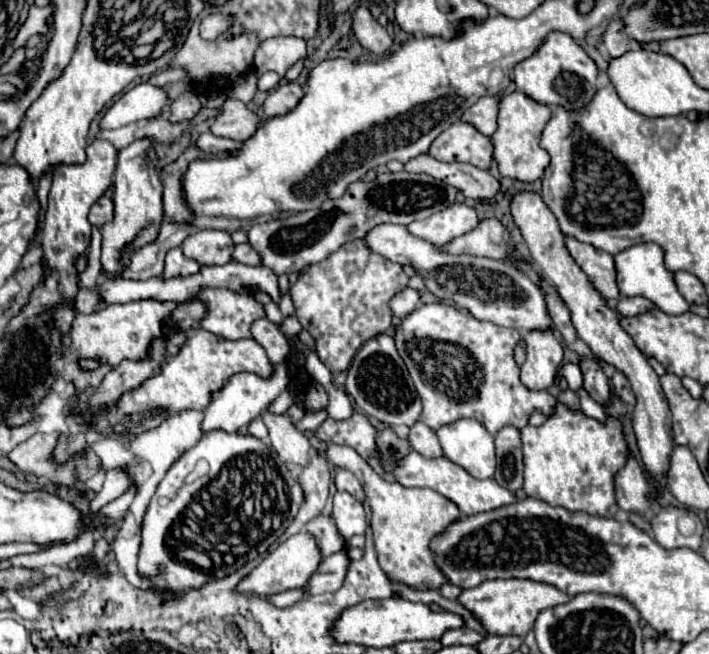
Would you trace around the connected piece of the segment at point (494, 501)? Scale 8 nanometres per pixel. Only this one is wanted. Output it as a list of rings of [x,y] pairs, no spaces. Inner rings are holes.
[[[410,450],[406,456],[398,458],[392,456],[394,460],[394,470],[392,476],[396,478],[398,484],[402,486],[424,486],[424,488],[432,488],[436,492],[440,492],[442,496],[446,496],[448,500],[452,500],[462,514],[478,514],[478,512],[486,512],[492,508],[500,508],[506,504],[512,504],[516,498],[510,490],[502,488],[496,480],[488,478],[488,480],[476,480],[474,476],[470,476],[464,468],[460,468],[458,464],[450,462],[446,456],[440,458],[424,458],[422,454]]]

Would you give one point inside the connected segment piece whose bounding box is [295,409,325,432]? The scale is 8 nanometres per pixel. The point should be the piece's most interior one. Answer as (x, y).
(310, 422)

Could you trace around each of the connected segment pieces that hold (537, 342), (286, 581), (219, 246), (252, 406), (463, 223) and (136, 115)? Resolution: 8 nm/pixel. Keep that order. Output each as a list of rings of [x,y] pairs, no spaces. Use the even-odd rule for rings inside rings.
[[[528,332],[528,336],[524,338],[528,348],[526,348],[526,362],[520,368],[520,380],[526,388],[530,390],[548,390],[554,384],[558,366],[562,362],[562,346],[558,342],[558,338],[554,336],[554,332]]]
[[[300,532],[290,536],[288,540],[284,540],[276,550],[272,550],[250,574],[246,574],[238,584],[236,590],[240,594],[256,594],[256,596],[270,596],[270,594],[278,594],[284,590],[292,590],[292,588],[302,588],[308,578],[314,574],[314,570],[318,568],[322,556],[318,550],[316,540],[308,534],[308,532]]]
[[[198,230],[190,234],[182,244],[184,256],[198,264],[228,264],[232,260],[232,238],[222,230]]]
[[[284,362],[272,364],[272,368],[274,368],[274,372],[268,378],[262,378],[254,372],[238,372],[234,376],[230,376],[230,380],[226,380],[226,384],[218,392],[212,392],[210,404],[204,408],[202,432],[210,432],[210,430],[240,432],[248,426],[248,422],[258,418],[268,408],[268,404],[290,384],[288,366]]]
[[[454,204],[442,212],[436,212],[434,216],[420,220],[420,222],[410,222],[406,228],[410,234],[428,240],[434,246],[444,246],[452,238],[462,236],[470,232],[472,228],[478,226],[478,216],[472,206],[468,204]]]
[[[142,82],[128,90],[120,100],[116,100],[100,120],[100,130],[120,128],[142,118],[154,118],[162,108],[170,104],[164,88],[154,88],[148,82]]]

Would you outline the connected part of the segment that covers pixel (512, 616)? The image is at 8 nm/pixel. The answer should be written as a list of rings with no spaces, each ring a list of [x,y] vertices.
[[[510,578],[510,580],[488,580],[488,582],[482,582],[478,588],[462,590],[456,600],[466,610],[470,610],[474,618],[478,618],[478,622],[484,626],[488,634],[498,634],[498,636],[512,634],[512,636],[524,638],[534,626],[534,620],[540,610],[556,606],[556,604],[564,604],[570,598],[550,584]]]

